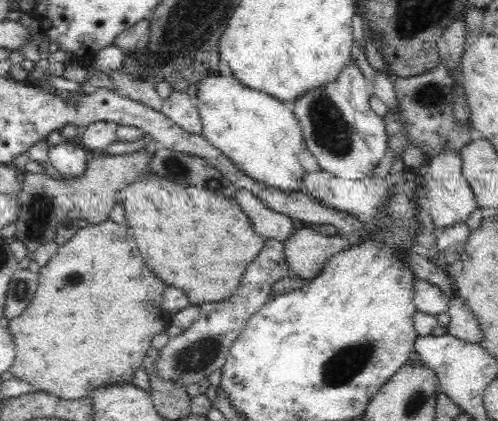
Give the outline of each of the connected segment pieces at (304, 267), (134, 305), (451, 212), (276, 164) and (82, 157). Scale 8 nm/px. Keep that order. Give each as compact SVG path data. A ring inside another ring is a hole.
M313 228L300 229L283 244L292 274L305 280L316 278L328 259L354 248L356 244L340 236L317 234Z
M107 219L97 225L89 224L85 228L78 228L77 231L76 235L64 246L58 247L58 252L54 257L41 267L39 270L39 287L30 306L28 306L28 310L10 321L8 328L16 347L13 365L9 368L10 372L14 374L14 377L31 384L34 390L43 390L64 400L76 400L89 396L99 386L131 383L136 370L143 366L143 360L151 346L152 338L165 330L171 318L170 314L166 313L164 307L162 307L162 295L166 290L166 284L146 264L140 262L139 252L128 225L125 223L116 224Z
M446 151L433 156L422 171L426 206L437 229L468 221L469 215L478 208L471 187L462 175L461 164L460 154Z
M220 74L208 75L197 84L195 104L203 124L201 135L226 155L228 160L232 161L236 168L250 180L281 192L305 192L304 178L308 173L300 164L298 156L306 142L293 110L288 109L284 103L272 95L242 85L234 76L224 77Z
M62 140L58 144L49 146L48 160L60 175L77 178L86 170L88 150L82 148L76 141Z

